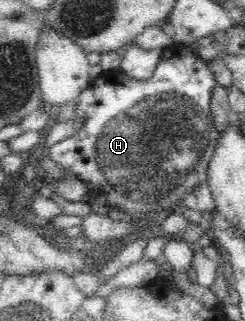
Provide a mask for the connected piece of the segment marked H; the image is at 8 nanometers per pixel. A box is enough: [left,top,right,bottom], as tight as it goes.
[48,43,219,221]

